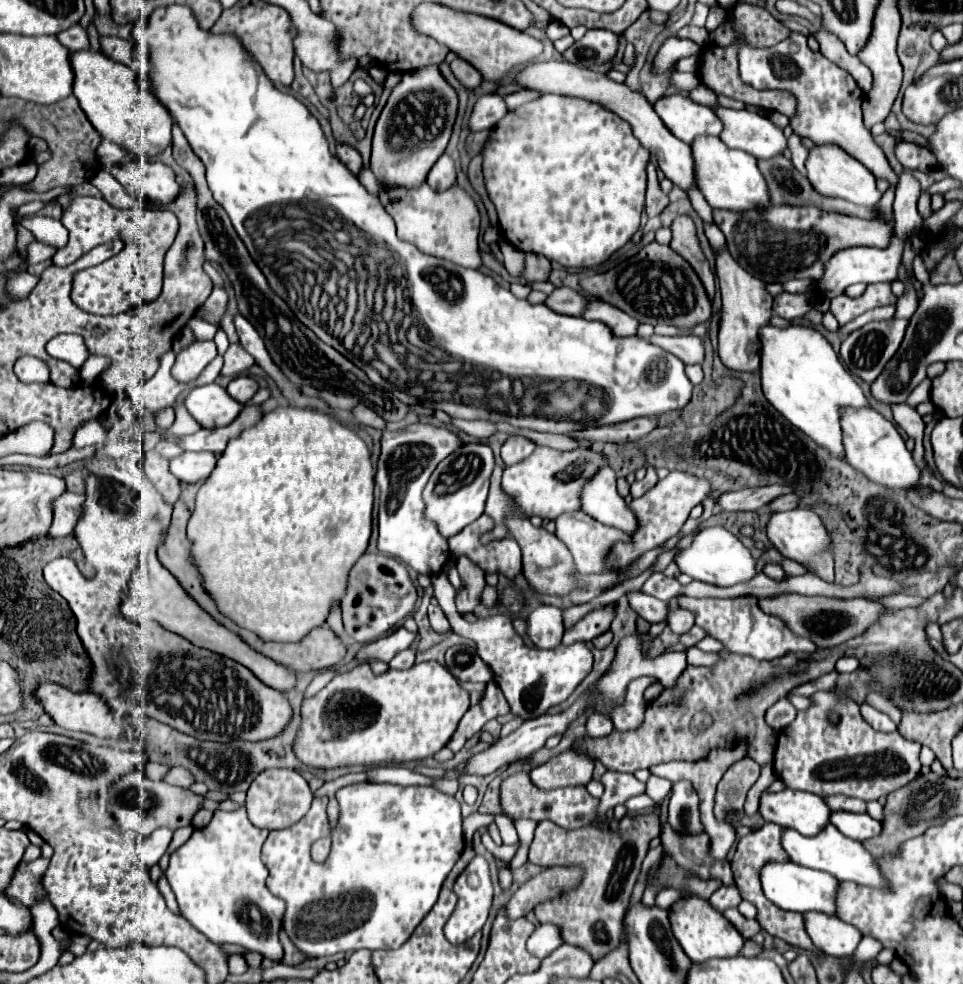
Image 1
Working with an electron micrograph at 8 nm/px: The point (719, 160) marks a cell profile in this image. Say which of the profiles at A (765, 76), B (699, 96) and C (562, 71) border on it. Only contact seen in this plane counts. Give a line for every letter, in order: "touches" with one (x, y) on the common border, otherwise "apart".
A: apart
B: apart
C: touches (694, 164)

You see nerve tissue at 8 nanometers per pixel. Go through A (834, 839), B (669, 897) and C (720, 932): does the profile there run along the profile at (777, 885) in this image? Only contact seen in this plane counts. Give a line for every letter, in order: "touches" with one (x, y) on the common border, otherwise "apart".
A: touches (815, 869)
B: apart
C: apart

